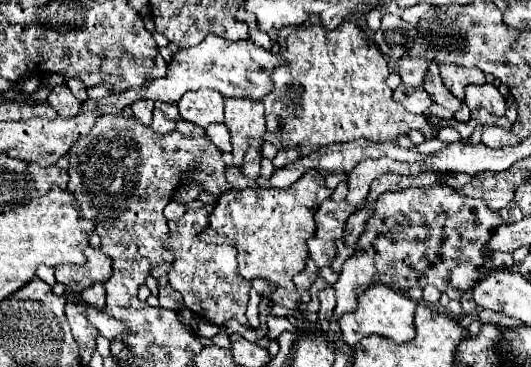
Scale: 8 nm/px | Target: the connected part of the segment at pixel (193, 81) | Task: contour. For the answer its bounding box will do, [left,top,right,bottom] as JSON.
[145,35,285,103]

